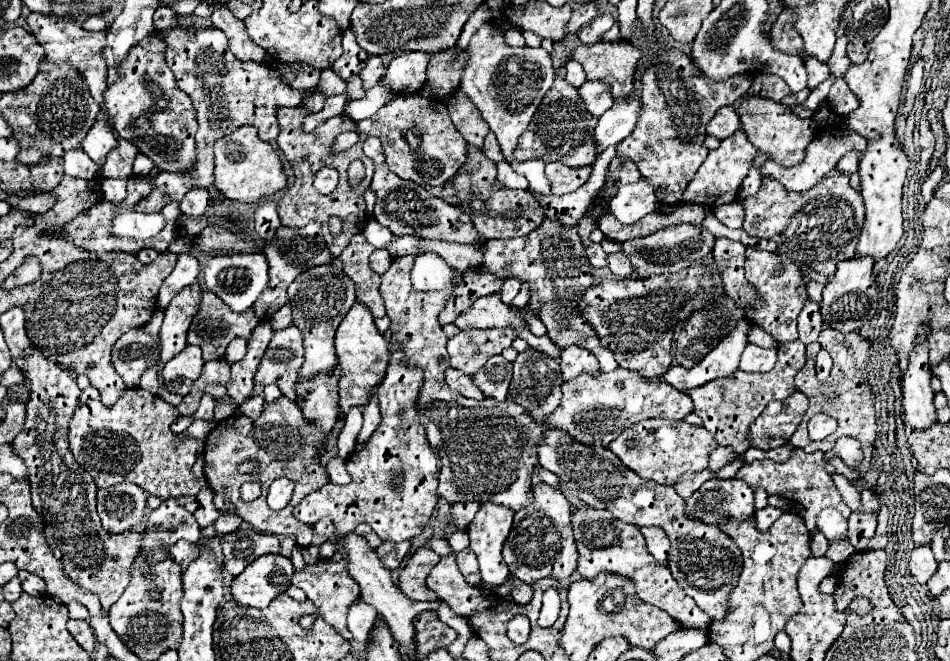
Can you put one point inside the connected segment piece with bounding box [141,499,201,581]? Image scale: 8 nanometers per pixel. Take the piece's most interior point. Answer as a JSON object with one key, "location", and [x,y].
{"location":[167,524]}

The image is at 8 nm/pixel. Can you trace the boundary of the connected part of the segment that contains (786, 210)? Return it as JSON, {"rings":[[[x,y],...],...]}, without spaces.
{"rings":[[[841,173],[827,175],[805,193],[787,191],[777,179],[763,179],[761,189],[755,195],[741,199],[741,205],[745,209],[743,231],[753,237],[775,241],[781,257],[799,267],[817,271],[827,279],[835,273],[839,261],[855,255],[857,237],[865,219],[861,193],[855,191]]]}

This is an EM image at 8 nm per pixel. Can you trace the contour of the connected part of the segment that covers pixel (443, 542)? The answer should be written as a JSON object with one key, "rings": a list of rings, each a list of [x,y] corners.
{"rings":[[[427,539],[425,541],[425,545],[423,547],[429,547],[429,549],[433,549],[437,555],[447,555],[449,553],[449,543],[447,543],[447,539]]]}

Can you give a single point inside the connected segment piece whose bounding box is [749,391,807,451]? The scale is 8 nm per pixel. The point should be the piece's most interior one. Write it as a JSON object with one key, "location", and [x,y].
{"location":[774,427]}

